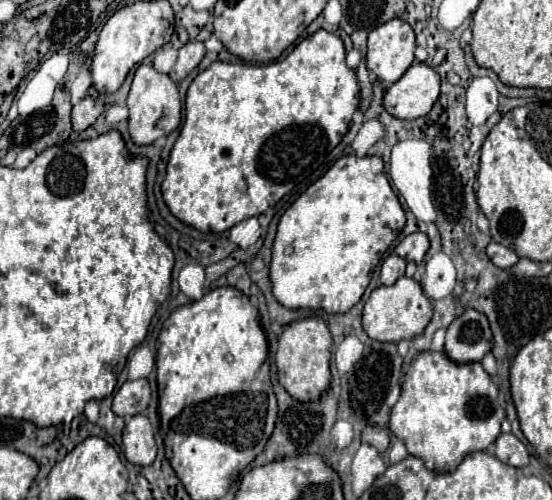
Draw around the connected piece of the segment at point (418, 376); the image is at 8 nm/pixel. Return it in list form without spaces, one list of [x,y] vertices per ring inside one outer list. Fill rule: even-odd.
[[[424,351],[410,363],[398,403],[390,411],[390,431],[404,441],[410,455],[416,455],[424,465],[438,473],[454,471],[460,461],[474,451],[484,451],[496,435],[500,435],[500,423],[506,417],[506,411],[498,403],[498,387],[492,377],[484,371],[482,363],[454,363],[444,351]]]

